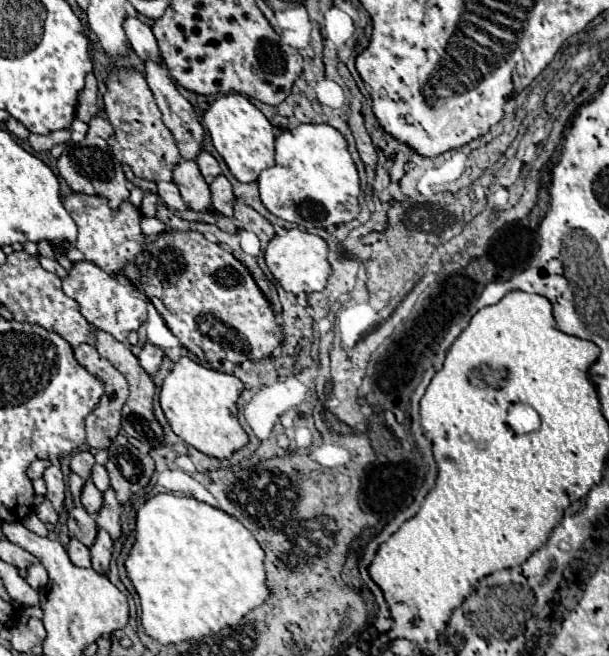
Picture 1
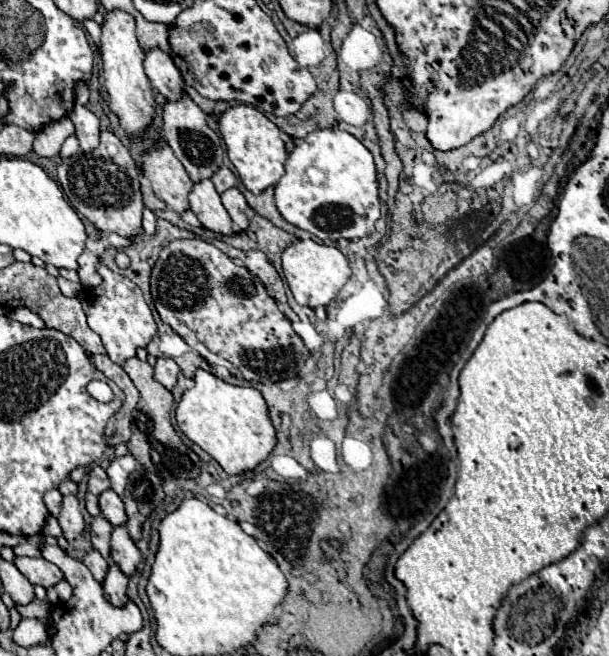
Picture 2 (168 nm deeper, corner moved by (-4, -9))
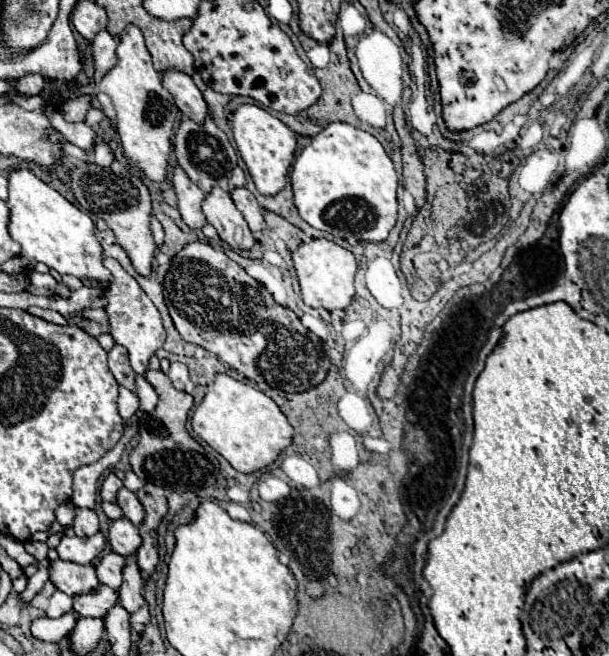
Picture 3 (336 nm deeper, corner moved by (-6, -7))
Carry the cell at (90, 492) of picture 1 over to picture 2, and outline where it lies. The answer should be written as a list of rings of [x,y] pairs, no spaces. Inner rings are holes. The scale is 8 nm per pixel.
[[[105,491],[99,495],[99,505],[101,505],[101,511],[103,515],[109,519],[111,525],[125,525],[127,523],[127,513],[123,509],[123,501],[121,497],[115,493],[115,491]]]

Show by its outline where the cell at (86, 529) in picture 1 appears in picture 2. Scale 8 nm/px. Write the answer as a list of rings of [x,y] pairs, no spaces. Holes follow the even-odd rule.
[[[95,517],[93,523],[91,523],[91,541],[93,541],[93,547],[105,559],[109,559],[109,555],[111,555],[111,529],[113,529],[113,525],[105,517]]]

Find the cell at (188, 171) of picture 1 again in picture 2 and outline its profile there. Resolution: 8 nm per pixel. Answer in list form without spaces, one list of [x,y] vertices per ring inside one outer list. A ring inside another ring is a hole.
[[[209,179],[195,183],[189,195],[189,203],[191,203],[191,211],[197,215],[197,219],[205,229],[217,235],[235,235],[233,221]]]

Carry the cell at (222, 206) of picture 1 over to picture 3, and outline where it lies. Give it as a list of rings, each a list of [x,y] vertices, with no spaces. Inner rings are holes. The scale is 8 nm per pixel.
[[[239,187],[239,189],[233,189],[231,191],[231,199],[235,203],[235,207],[239,209],[239,213],[245,217],[245,221],[249,223],[249,229],[253,233],[259,233],[265,229],[265,221],[263,221],[263,209],[259,207],[255,195],[245,189],[245,187]]]

